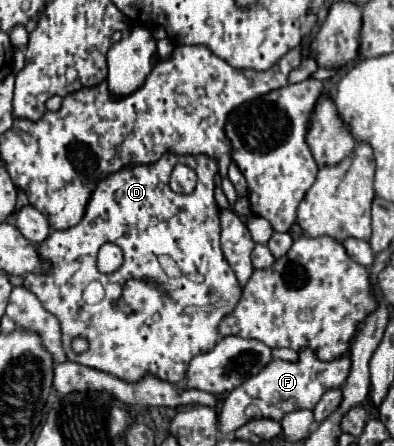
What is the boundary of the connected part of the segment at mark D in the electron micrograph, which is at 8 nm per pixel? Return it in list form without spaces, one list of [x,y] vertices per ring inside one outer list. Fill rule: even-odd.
[[[165,154],[155,164],[123,168],[111,174],[107,180],[99,182],[87,204],[87,212],[77,226],[59,232],[55,230],[41,244],[39,256],[45,258],[51,268],[41,274],[27,274],[23,286],[37,294],[45,310],[55,314],[61,322],[67,360],[103,370],[121,378],[123,382],[139,382],[149,374],[169,384],[179,384],[185,378],[189,360],[215,348],[219,340],[219,322],[235,310],[243,294],[243,286],[237,282],[235,272],[227,264],[219,246],[221,220],[217,202],[213,198],[215,172],[215,160],[211,160],[209,156],[189,154]],[[179,162],[195,168],[197,172],[197,188],[191,194],[175,194],[169,188],[171,170]],[[105,242],[115,242],[125,254],[121,268],[111,274],[101,274],[95,266],[97,250]],[[161,254],[169,254],[179,264],[183,274],[203,274],[203,281],[169,278],[159,266],[157,258]],[[127,278],[147,278],[149,282],[159,284],[159,288],[163,288],[183,308],[191,306],[193,312],[181,312],[177,314],[177,320],[155,322],[151,334],[139,334],[139,330],[135,332],[129,328],[111,328],[111,318],[105,318],[105,314],[111,314],[115,306],[115,296]],[[93,280],[99,280],[105,286],[107,296],[95,306],[85,306],[81,294],[85,286]],[[213,292],[215,304],[211,304]],[[75,336],[83,336],[89,340],[87,352],[75,354],[71,350],[71,340]]]

